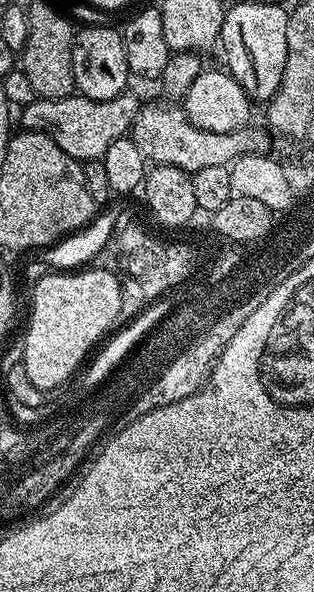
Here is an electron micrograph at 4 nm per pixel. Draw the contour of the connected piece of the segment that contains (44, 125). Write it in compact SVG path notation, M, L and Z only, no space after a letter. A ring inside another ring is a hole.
M125 93L110 101L94 101L85 95L74 94L65 99L36 98L19 112L19 126L25 131L41 131L49 135L70 157L81 161L90 159L103 160L106 149L114 145L114 141L125 138L132 130L132 122L140 112L142 103Z

